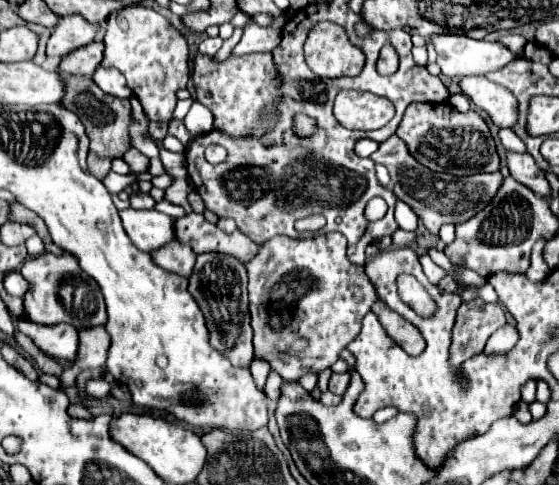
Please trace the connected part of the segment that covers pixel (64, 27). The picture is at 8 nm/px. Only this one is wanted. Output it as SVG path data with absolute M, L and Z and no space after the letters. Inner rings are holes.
M62 17L60 23L52 29L52 37L48 39L46 55L66 57L68 53L92 43L98 27L92 27L86 19L80 17Z

